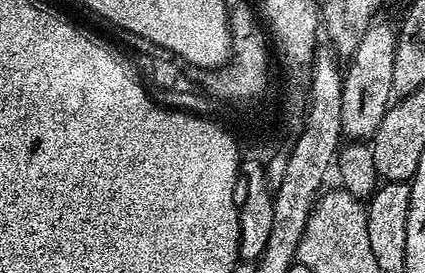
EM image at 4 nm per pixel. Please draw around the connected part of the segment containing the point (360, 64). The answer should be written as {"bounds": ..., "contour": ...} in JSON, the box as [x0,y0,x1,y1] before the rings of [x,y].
{"bounds":[340,24,398,142],"contour":[[[371,24],[366,35],[360,39],[353,57],[345,66],[340,99],[340,123],[342,136],[350,141],[365,142],[373,138],[380,127],[380,119],[392,104],[392,69],[395,66],[398,34],[393,25]]]}

